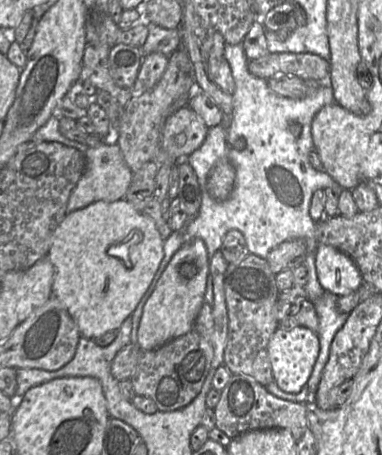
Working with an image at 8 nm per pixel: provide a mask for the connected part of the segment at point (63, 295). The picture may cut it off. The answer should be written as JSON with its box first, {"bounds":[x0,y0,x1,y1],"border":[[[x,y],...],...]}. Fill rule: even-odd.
{"bounds":[47,201,164,339],"border":[[[97,201],[85,208],[67,213],[53,234],[52,244],[47,253],[54,266],[52,298],[58,299],[75,321],[81,337],[91,339],[109,331],[118,331],[123,322],[136,310],[164,258],[164,239],[152,218],[137,210],[129,201]],[[133,232],[140,232],[142,239],[130,249],[131,268],[125,262],[110,256],[108,250],[114,244],[125,241]]]}

